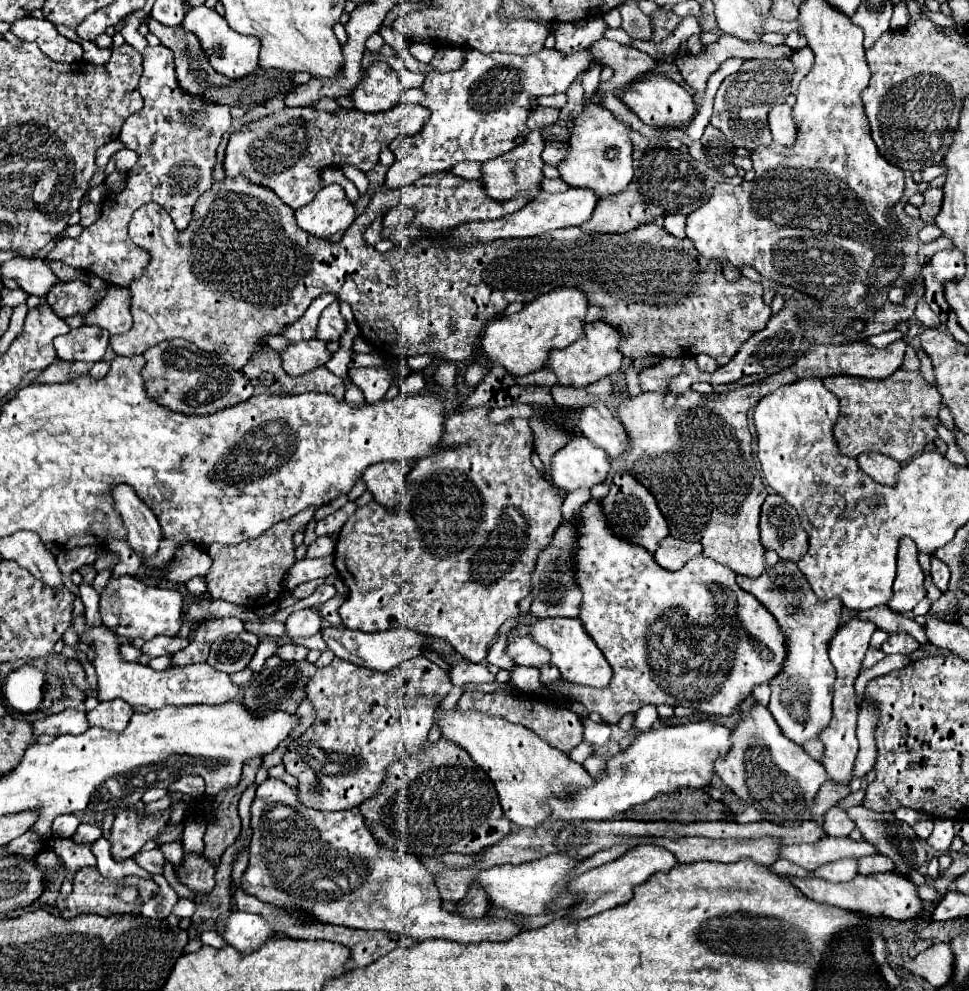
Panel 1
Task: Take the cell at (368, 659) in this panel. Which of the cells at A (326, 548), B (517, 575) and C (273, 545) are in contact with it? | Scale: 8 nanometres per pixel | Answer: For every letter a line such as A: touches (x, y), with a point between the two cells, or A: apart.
A: apart
B: touches (387, 629)
C: apart

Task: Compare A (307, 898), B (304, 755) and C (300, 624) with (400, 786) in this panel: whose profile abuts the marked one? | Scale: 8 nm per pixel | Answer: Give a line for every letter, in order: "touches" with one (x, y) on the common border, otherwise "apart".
A: touches (380, 843)
B: touches (390, 766)
C: apart

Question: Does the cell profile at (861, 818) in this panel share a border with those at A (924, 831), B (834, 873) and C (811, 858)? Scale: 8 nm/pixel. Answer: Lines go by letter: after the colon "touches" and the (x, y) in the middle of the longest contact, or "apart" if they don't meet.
A: touches (917, 835)
B: apart
C: touches (870, 843)

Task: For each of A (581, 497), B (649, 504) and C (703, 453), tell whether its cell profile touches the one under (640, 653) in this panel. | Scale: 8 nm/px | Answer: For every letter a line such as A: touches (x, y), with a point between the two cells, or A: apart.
A: touches (582, 505)
B: touches (621, 537)
C: touches (719, 562)

